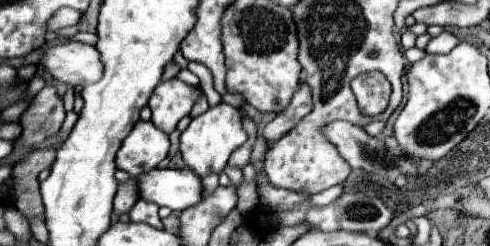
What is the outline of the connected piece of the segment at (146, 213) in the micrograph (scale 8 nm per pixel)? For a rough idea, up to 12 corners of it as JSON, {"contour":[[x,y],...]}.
{"contour":[[140,199],[132,207],[130,221],[162,229],[158,205]]}

